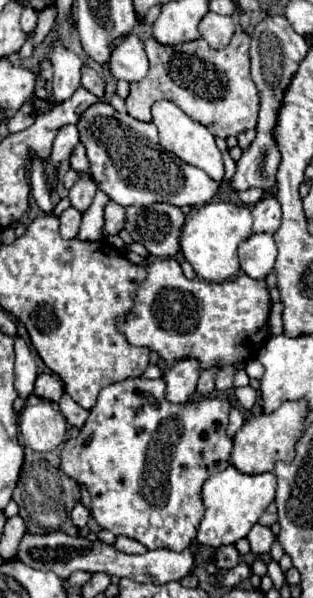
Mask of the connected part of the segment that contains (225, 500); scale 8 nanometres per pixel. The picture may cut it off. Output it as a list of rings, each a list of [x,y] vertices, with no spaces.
[[[234,466],[210,476],[202,488],[202,502],[204,502],[204,516],[200,520],[196,540],[204,546],[218,548],[222,544],[236,544],[238,540],[246,538],[250,528],[258,522],[266,506],[274,500],[276,492],[276,478],[272,472],[264,474],[242,474]]]

